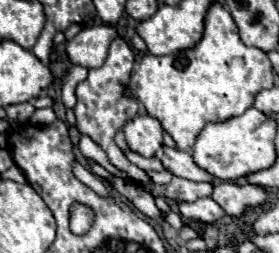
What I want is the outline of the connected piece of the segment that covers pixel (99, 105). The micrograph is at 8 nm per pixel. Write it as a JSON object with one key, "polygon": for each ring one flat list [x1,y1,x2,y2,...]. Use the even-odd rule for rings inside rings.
{"polygon":[[114,38,112,44,110,44,108,58,106,58,104,66,90,70,88,78,76,86,76,100,78,100,76,106,74,106,76,128,80,130,80,134,90,136,106,152,108,158,118,158,118,170,126,174,128,182,140,182,144,186,150,186,152,180,150,178,138,178,140,168,136,164,128,162,126,156,122,154,122,150,114,142,116,130,122,128,128,120,132,120,132,116,136,116,136,112,138,112,138,102,124,96,124,88,126,88,126,84,130,80,132,66,134,66,132,48,122,38]]}

